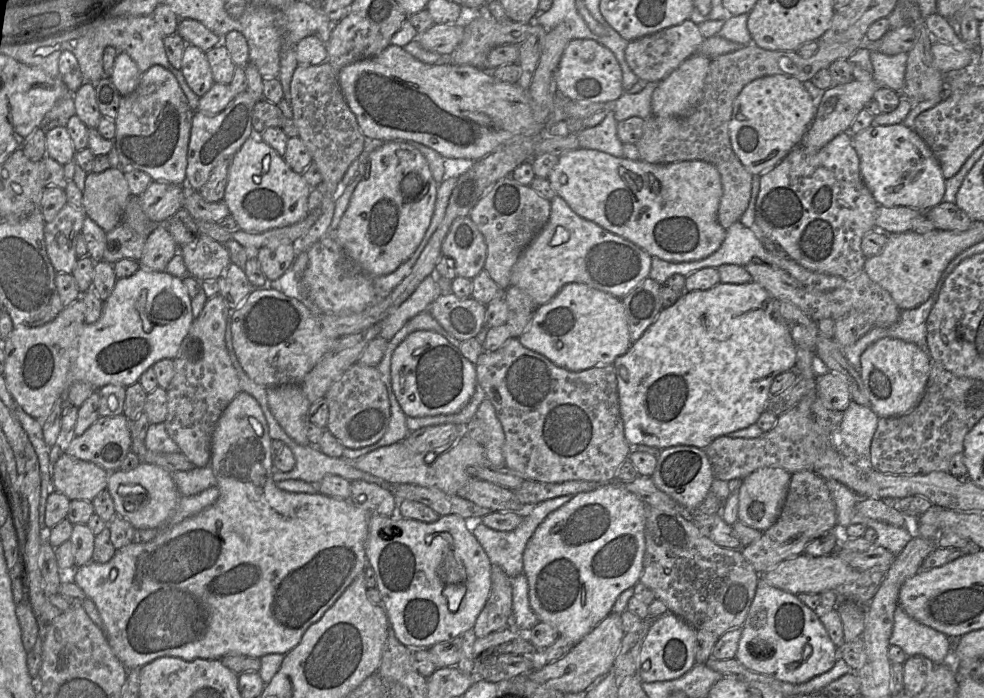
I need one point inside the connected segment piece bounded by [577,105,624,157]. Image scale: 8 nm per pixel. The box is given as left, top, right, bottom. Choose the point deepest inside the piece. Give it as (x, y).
(603, 137)

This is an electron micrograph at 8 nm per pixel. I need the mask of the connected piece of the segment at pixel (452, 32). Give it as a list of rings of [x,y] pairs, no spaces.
[[[434,24],[418,34],[420,45],[439,54],[450,54],[459,45],[464,35],[464,27],[456,24]]]

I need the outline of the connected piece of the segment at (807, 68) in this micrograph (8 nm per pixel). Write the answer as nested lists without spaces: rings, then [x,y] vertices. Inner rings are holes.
[[[850,40],[844,43],[819,45],[816,53],[809,58],[802,58],[795,51],[770,51],[762,49],[755,44],[748,44],[739,50],[712,59],[705,78],[702,97],[690,116],[659,117],[651,115],[647,119],[643,119],[643,134],[635,144],[640,154],[639,159],[651,164],[672,164],[691,160],[700,160],[713,164],[720,173],[723,189],[717,219],[723,228],[726,230],[729,229],[732,224],[740,220],[749,205],[754,176],[744,167],[734,152],[729,134],[729,123],[733,113],[733,104],[741,90],[751,81],[770,75],[783,75],[789,78],[795,78],[800,82],[808,81],[819,70],[829,69],[830,64],[836,60],[848,60],[849,56],[863,44],[863,40]]]

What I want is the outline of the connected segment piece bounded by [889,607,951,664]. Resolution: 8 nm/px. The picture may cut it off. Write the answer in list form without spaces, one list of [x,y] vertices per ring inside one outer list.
[[[897,607],[889,639],[890,645],[899,646],[908,657],[923,655],[935,664],[947,663],[951,638],[911,618]]]

